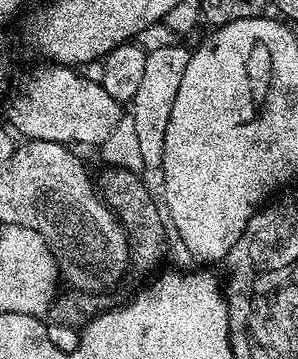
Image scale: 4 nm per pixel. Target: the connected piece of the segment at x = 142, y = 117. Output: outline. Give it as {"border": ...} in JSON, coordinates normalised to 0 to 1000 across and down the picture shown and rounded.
{"border":[[[611,120],[517,134],[493,145],[487,206],[473,240],[440,290],[436,323],[450,343],[453,376],[463,384],[466,429],[493,474],[540,468],[550,451],[557,351],[570,337],[587,267],[611,231],[614,201],[634,175],[641,139]]]}

